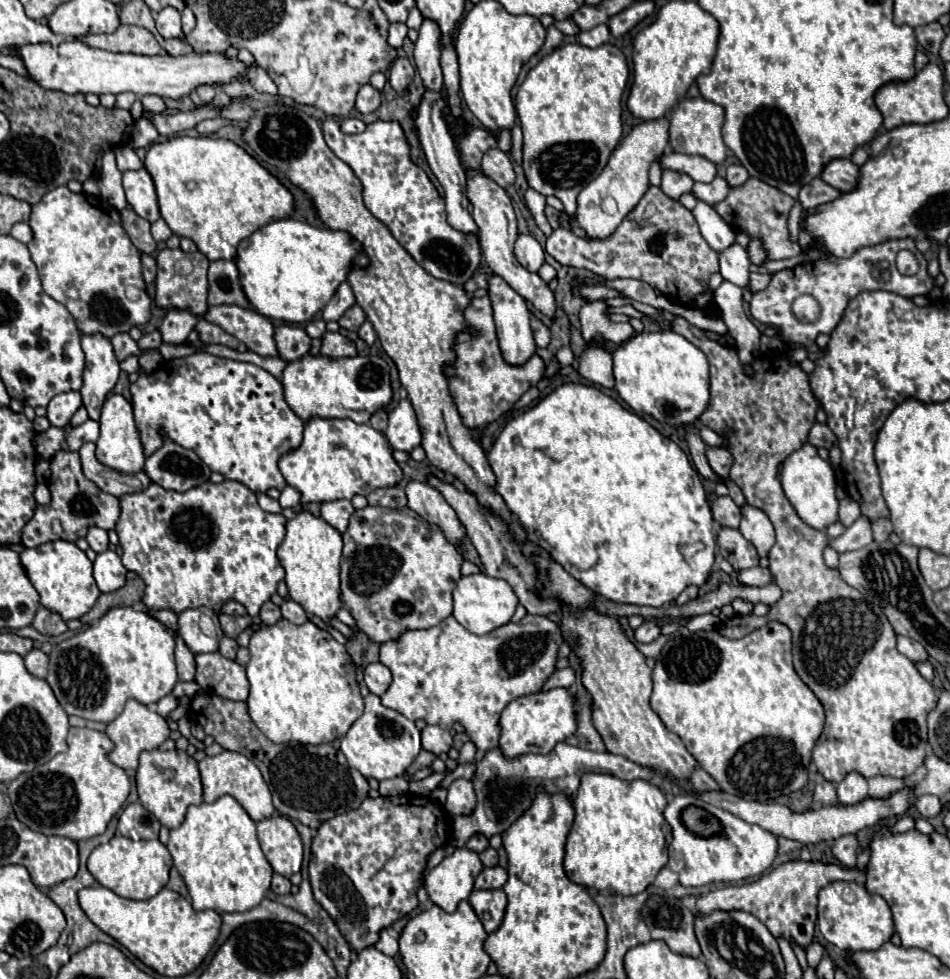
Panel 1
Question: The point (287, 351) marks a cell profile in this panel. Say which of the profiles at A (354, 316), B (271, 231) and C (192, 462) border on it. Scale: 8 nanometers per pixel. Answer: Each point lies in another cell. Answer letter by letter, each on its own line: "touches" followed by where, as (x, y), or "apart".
A: apart
B: touches (294, 323)
C: apart

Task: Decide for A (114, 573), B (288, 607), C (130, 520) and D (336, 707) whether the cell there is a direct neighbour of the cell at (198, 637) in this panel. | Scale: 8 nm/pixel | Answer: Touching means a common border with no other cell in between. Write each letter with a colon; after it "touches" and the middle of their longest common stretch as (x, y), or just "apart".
A: apart
B: apart
C: touches (192, 608)
D: apart

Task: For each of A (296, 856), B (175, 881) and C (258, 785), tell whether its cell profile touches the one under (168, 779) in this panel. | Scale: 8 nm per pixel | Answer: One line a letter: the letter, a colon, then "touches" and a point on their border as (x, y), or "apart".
A: apart
B: apart
C: touches (200, 781)

